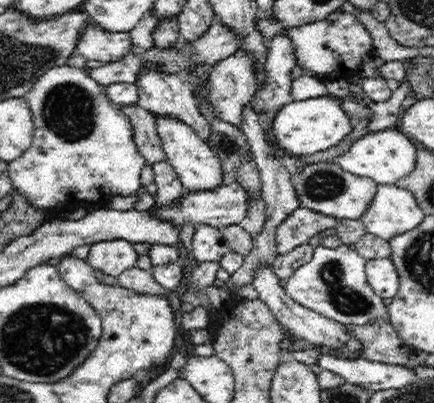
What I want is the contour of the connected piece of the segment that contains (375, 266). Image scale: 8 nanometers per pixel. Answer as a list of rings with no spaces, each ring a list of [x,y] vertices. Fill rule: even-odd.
[[[377,258],[366,262],[366,280],[374,293],[382,298],[394,298],[398,292],[398,273],[390,258]]]

